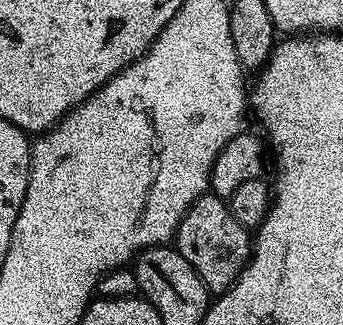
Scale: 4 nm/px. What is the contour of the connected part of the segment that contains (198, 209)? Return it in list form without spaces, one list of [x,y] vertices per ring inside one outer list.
[[[207,191],[194,200],[178,224],[173,244],[178,253],[192,263],[192,271],[200,275],[211,294],[217,295],[230,288],[230,284],[237,281],[245,269],[252,252],[252,233],[234,218],[229,204],[223,198]]]

